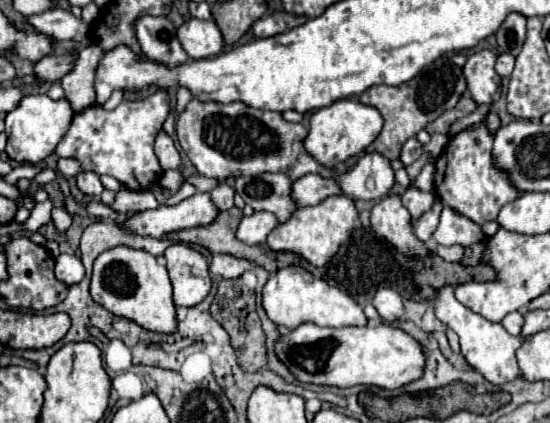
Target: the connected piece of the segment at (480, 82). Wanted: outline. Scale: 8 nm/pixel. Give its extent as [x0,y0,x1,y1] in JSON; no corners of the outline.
[463,49,501,103]

